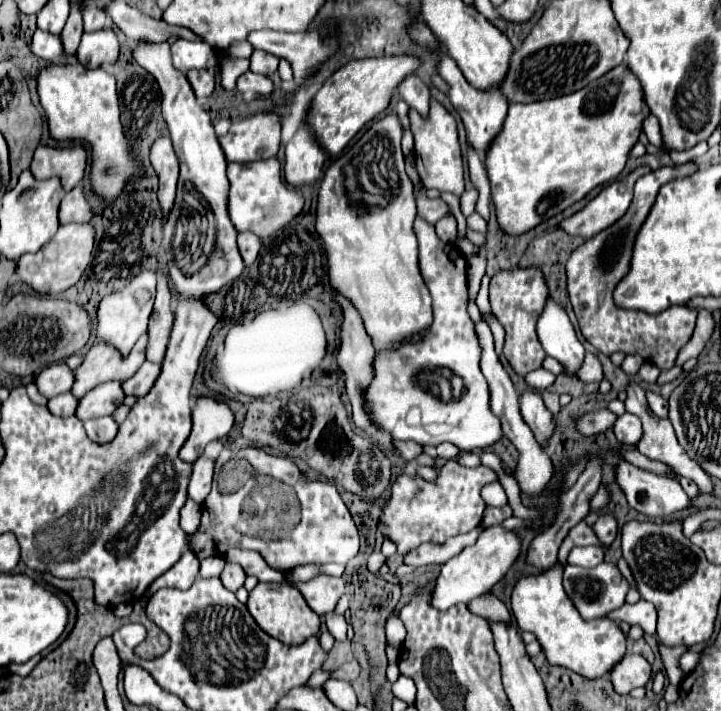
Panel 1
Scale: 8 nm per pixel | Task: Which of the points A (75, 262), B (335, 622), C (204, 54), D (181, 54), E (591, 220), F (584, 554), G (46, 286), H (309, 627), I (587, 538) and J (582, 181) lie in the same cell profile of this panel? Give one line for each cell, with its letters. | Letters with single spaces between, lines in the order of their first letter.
A G
B
C D
E
F
H
I
J

